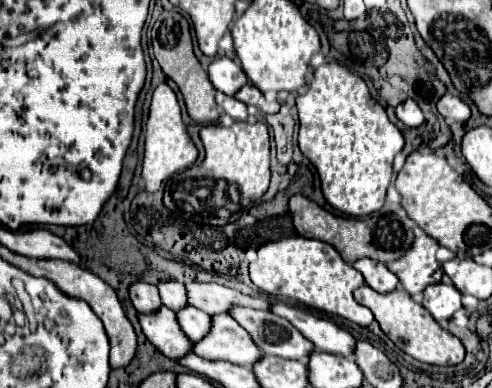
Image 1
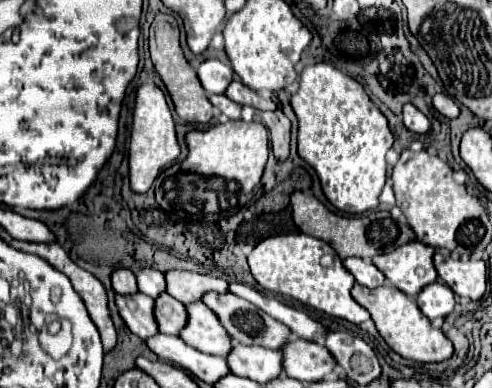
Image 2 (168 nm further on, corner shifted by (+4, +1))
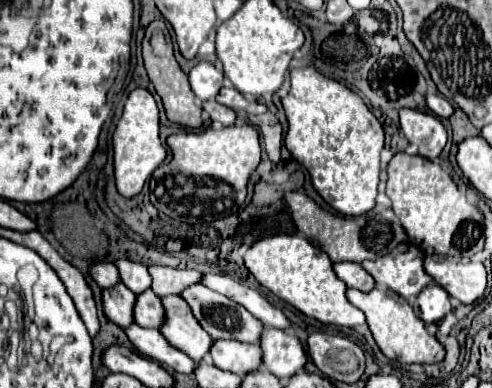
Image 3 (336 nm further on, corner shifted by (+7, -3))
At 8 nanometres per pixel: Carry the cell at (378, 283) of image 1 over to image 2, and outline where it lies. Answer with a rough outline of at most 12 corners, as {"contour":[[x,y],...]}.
{"contour":[[346,258],[356,282],[378,288],[386,280],[370,260]]}

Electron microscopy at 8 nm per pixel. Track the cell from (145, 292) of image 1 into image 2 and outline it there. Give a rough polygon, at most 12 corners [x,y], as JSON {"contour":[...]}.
{"contour":[[130,270],[112,274],[116,294],[136,294],[136,276]]}

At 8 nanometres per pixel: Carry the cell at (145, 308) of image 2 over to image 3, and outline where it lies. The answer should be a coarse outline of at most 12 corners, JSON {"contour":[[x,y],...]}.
{"contour":[[125,284],[103,290],[103,312],[117,326],[133,322],[135,294]]}

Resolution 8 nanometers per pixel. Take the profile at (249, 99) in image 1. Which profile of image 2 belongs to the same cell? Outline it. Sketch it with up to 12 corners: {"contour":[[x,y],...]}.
{"contour":[[232,82],[226,90],[230,100],[258,108],[260,96],[242,82]]}

